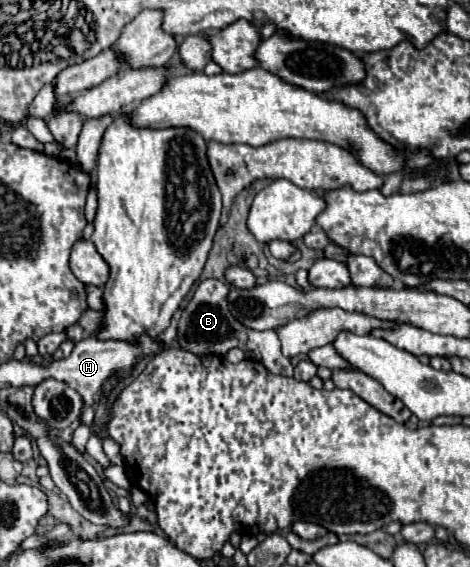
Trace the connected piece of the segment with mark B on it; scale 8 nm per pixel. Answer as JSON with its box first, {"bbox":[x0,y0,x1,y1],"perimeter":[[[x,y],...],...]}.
{"bbox":[176,278,294,376],"perimeter":[[[214,278],[198,284],[194,296],[186,304],[186,310],[182,310],[182,314],[180,314],[176,346],[180,350],[192,352],[200,358],[202,356],[224,356],[228,350],[240,348],[244,352],[252,352],[252,356],[256,360],[260,360],[268,372],[274,372],[280,376],[292,376],[294,368],[292,368],[290,360],[280,350],[280,340],[278,340],[276,330],[258,332],[258,330],[252,330],[252,328],[246,328],[244,324],[240,324],[234,318],[234,314],[228,310],[228,304],[226,304],[228,292],[230,292],[230,288],[224,282],[214,280]]]}

